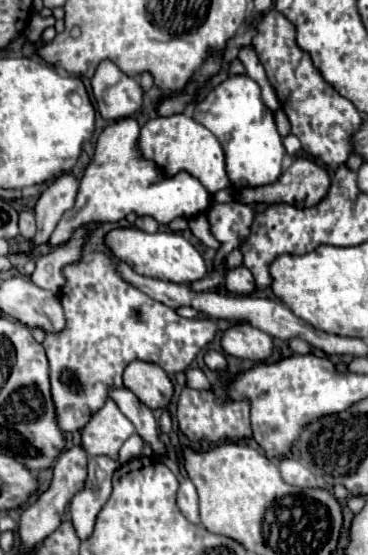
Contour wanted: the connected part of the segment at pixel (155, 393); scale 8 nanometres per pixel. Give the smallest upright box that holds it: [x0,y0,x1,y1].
[123,361,173,409]

